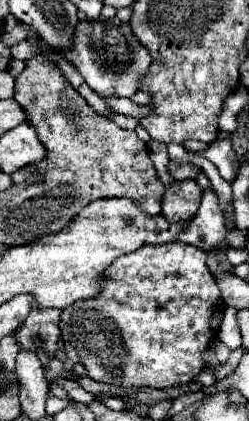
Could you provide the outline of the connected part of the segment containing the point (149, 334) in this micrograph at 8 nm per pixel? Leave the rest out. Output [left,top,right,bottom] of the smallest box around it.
[60,243,224,389]

